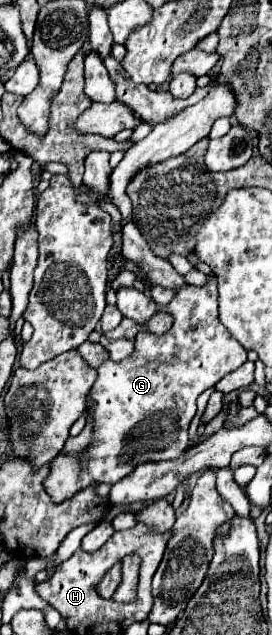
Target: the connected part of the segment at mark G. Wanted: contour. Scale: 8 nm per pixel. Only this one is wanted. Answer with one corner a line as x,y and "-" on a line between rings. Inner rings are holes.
208,274
204,286
182,286
166,306
158,306
138,288
118,288
116,298
118,310
134,322
146,322
154,312
164,310
172,312
174,324
162,336
138,336
132,356
98,366
98,378
86,396
86,412
92,418
90,444
80,458
58,454
44,480
54,504
62,504
92,484
116,484
138,462
178,458
188,446
188,428
196,416
198,396
248,360
242,344
218,322
214,274

